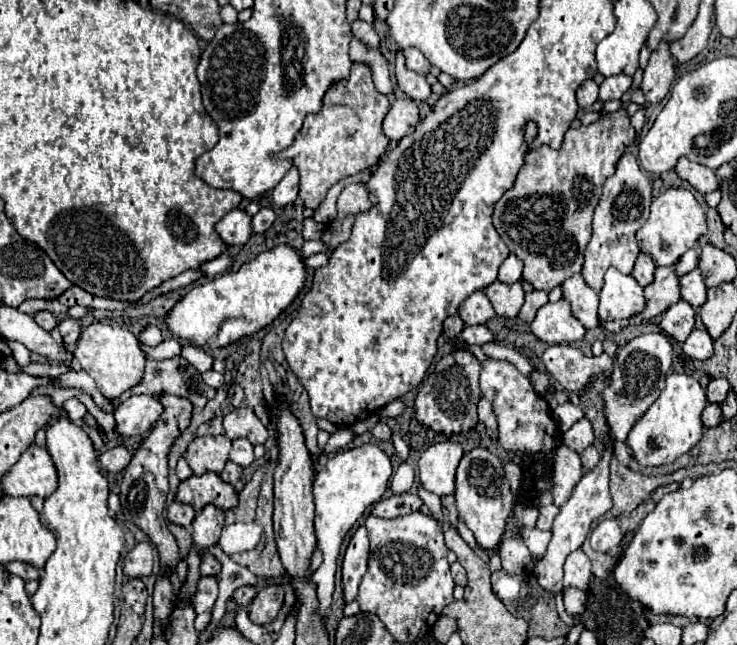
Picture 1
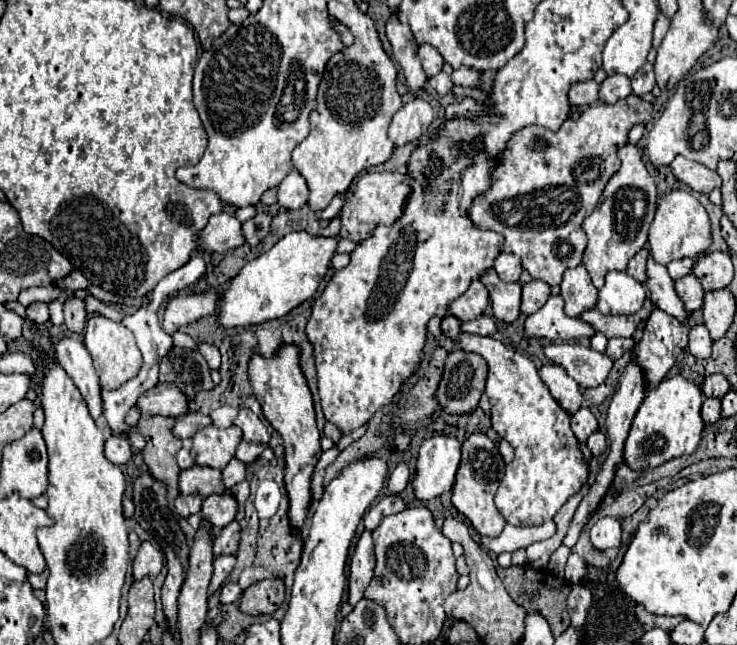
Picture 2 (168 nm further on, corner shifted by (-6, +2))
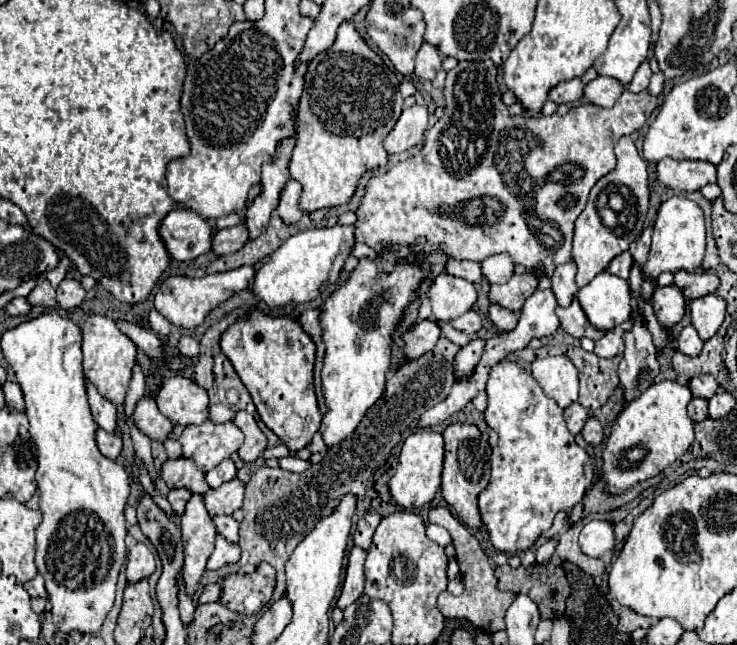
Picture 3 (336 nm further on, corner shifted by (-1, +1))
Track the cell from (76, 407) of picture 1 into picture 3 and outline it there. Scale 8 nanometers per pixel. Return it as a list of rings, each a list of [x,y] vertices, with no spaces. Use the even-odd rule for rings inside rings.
[[[86,383],[86,391],[88,391],[88,401],[92,407],[92,415],[94,421],[108,433],[116,433],[116,405],[108,399],[104,399],[96,387],[92,383]]]

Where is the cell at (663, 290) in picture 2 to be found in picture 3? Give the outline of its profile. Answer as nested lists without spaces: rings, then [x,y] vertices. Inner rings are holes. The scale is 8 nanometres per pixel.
[[[650,223],[650,225],[642,231],[642,235],[636,239],[636,243],[632,245],[632,257],[634,257],[634,261],[636,261],[640,267],[642,267],[642,265],[646,263],[646,259],[648,259],[652,229],[654,229],[654,223]]]

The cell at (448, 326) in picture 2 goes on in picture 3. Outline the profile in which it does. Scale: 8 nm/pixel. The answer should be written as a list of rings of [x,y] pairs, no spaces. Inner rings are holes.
[[[430,319],[418,321],[414,327],[410,327],[402,335],[404,359],[412,361],[412,359],[424,355],[426,351],[430,351],[436,345],[438,339],[440,339],[440,327],[434,321],[430,321]]]

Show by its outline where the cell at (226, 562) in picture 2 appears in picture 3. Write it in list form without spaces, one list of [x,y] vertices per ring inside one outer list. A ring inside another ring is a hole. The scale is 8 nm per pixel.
[[[216,535],[216,549],[212,551],[208,559],[208,569],[220,569],[226,563],[240,559],[240,545],[228,543],[222,535]]]

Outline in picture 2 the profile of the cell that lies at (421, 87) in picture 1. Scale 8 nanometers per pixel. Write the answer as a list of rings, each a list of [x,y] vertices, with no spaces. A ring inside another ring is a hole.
[[[393,16],[389,22],[387,22],[387,38],[393,46],[393,56],[397,58],[403,74],[405,74],[405,80],[407,80],[407,86],[411,90],[423,90],[423,86],[427,84],[427,76],[421,68],[421,62],[417,58],[417,42],[409,30],[407,24],[401,24],[397,20],[397,16]]]

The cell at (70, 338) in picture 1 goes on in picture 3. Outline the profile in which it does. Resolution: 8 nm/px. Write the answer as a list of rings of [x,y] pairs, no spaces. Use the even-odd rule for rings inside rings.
[[[66,277],[66,279],[62,279],[62,283],[56,287],[56,293],[58,293],[58,303],[60,303],[60,307],[66,309],[66,311],[76,309],[76,307],[82,303],[84,295],[86,295],[84,287],[80,285],[80,281],[78,281],[76,277]]]

